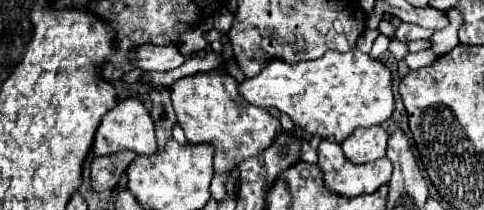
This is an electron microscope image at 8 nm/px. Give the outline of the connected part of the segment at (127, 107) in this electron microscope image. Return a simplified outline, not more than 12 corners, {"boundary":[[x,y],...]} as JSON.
{"boundary":[[137,99],[101,121],[93,155],[157,151],[155,127]]}

